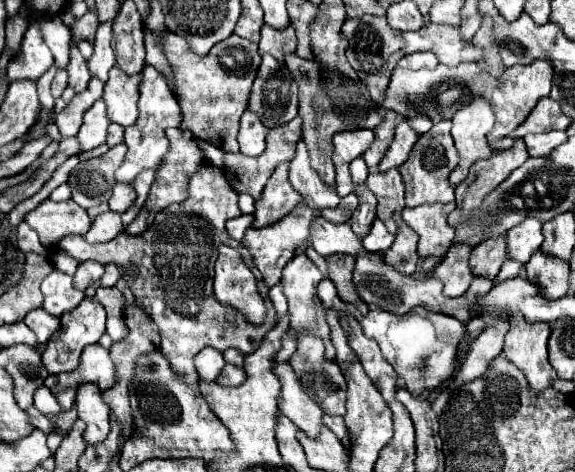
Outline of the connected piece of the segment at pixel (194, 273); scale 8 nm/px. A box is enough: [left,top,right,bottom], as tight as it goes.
[57,164,275,393]

